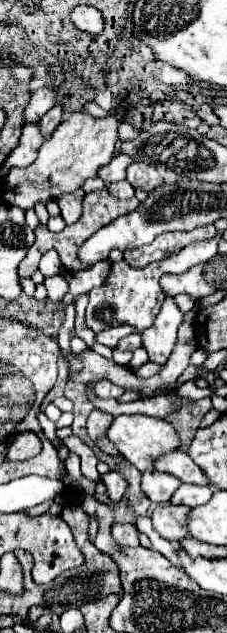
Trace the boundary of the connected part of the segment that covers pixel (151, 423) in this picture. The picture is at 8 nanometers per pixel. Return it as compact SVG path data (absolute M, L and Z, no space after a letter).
M117 416L107 432L109 440L123 452L123 456L139 470L155 470L153 462L157 462L163 454L169 454L173 450L181 448L181 440L175 432L175 428L161 418L153 418L153 416Z

